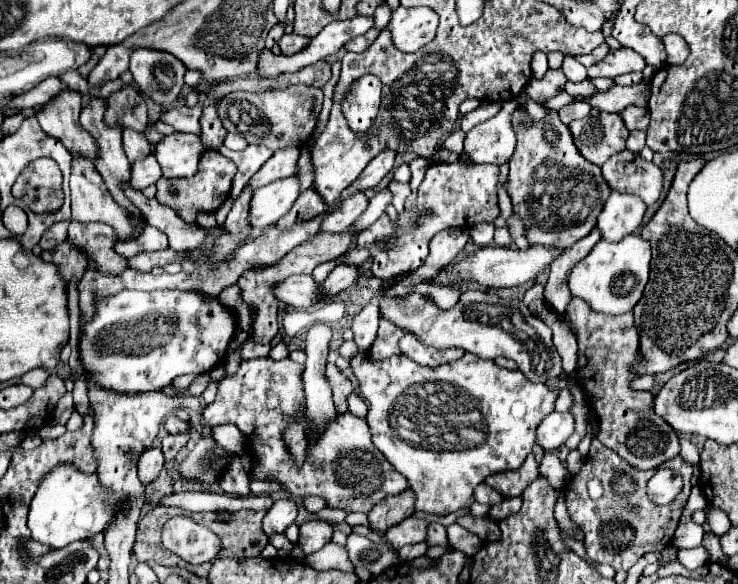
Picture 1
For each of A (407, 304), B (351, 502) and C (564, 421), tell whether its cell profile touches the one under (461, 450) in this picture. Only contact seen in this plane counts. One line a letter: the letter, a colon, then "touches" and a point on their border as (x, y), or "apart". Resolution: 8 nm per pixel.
A: touches (528, 378)
B: touches (384, 455)
C: touches (538, 424)

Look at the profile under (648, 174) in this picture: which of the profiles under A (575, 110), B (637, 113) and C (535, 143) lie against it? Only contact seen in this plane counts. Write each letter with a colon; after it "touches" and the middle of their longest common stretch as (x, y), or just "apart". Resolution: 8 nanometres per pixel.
A: apart
B: apart
C: touches (604, 179)

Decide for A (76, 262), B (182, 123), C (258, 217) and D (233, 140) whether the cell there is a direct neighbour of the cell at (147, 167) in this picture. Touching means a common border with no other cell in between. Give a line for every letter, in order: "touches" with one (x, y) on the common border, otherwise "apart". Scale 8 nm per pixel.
A: apart
B: apart
C: apart
D: apart

